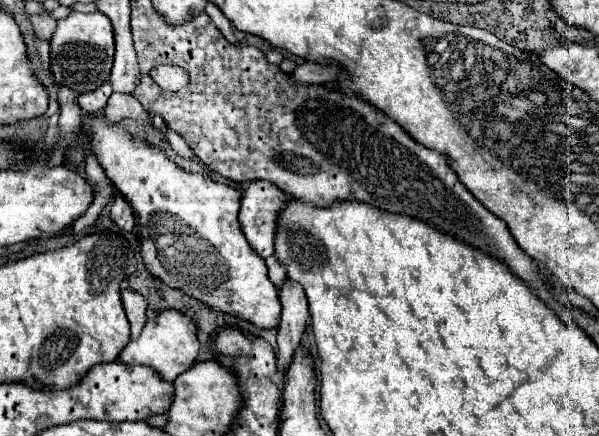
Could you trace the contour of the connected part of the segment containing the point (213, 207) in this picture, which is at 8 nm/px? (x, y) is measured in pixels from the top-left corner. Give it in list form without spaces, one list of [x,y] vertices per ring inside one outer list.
[[[90,114],[90,116],[86,118],[86,124],[88,124],[88,128],[92,128],[92,144],[90,144],[88,150],[92,150],[92,152],[96,154],[98,162],[102,164],[102,168],[104,168],[104,172],[106,172],[106,176],[108,176],[108,180],[110,180],[110,182],[114,184],[114,188],[130,202],[130,206],[134,208],[134,212],[136,212],[136,216],[138,216],[138,220],[140,220],[140,254],[142,254],[142,258],[144,258],[146,270],[148,270],[152,276],[160,278],[166,286],[182,290],[184,294],[188,294],[190,298],[196,298],[196,300],[204,302],[204,304],[210,306],[212,310],[218,310],[218,312],[224,312],[224,314],[230,314],[230,316],[248,320],[248,322],[254,324],[256,328],[266,328],[266,330],[268,330],[268,328],[278,328],[278,320],[280,320],[280,298],[278,298],[278,288],[276,288],[276,286],[270,282],[270,278],[268,278],[268,268],[266,268],[264,258],[260,258],[260,256],[254,252],[254,248],[250,248],[250,244],[246,244],[246,236],[242,236],[242,228],[240,228],[240,224],[238,224],[238,200],[242,198],[242,194],[240,194],[236,188],[232,188],[232,186],[228,186],[228,184],[214,182],[214,180],[210,180],[210,178],[204,176],[204,174],[188,174],[188,172],[184,172],[182,168],[178,168],[174,162],[170,162],[170,160],[166,158],[164,150],[154,148],[154,146],[148,146],[146,142],[140,142],[140,140],[132,138],[120,124],[110,124],[110,122],[106,122],[106,118],[104,118],[102,114]]]

